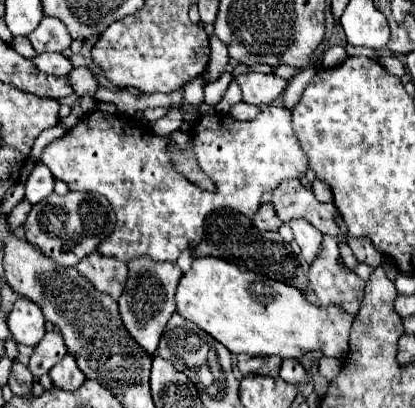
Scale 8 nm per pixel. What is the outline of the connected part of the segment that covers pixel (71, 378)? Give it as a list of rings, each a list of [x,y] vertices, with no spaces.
[[[69,353],[49,371],[49,377],[55,387],[65,391],[77,389],[85,381],[85,375],[77,369],[77,363],[73,361],[73,357],[69,357]]]

